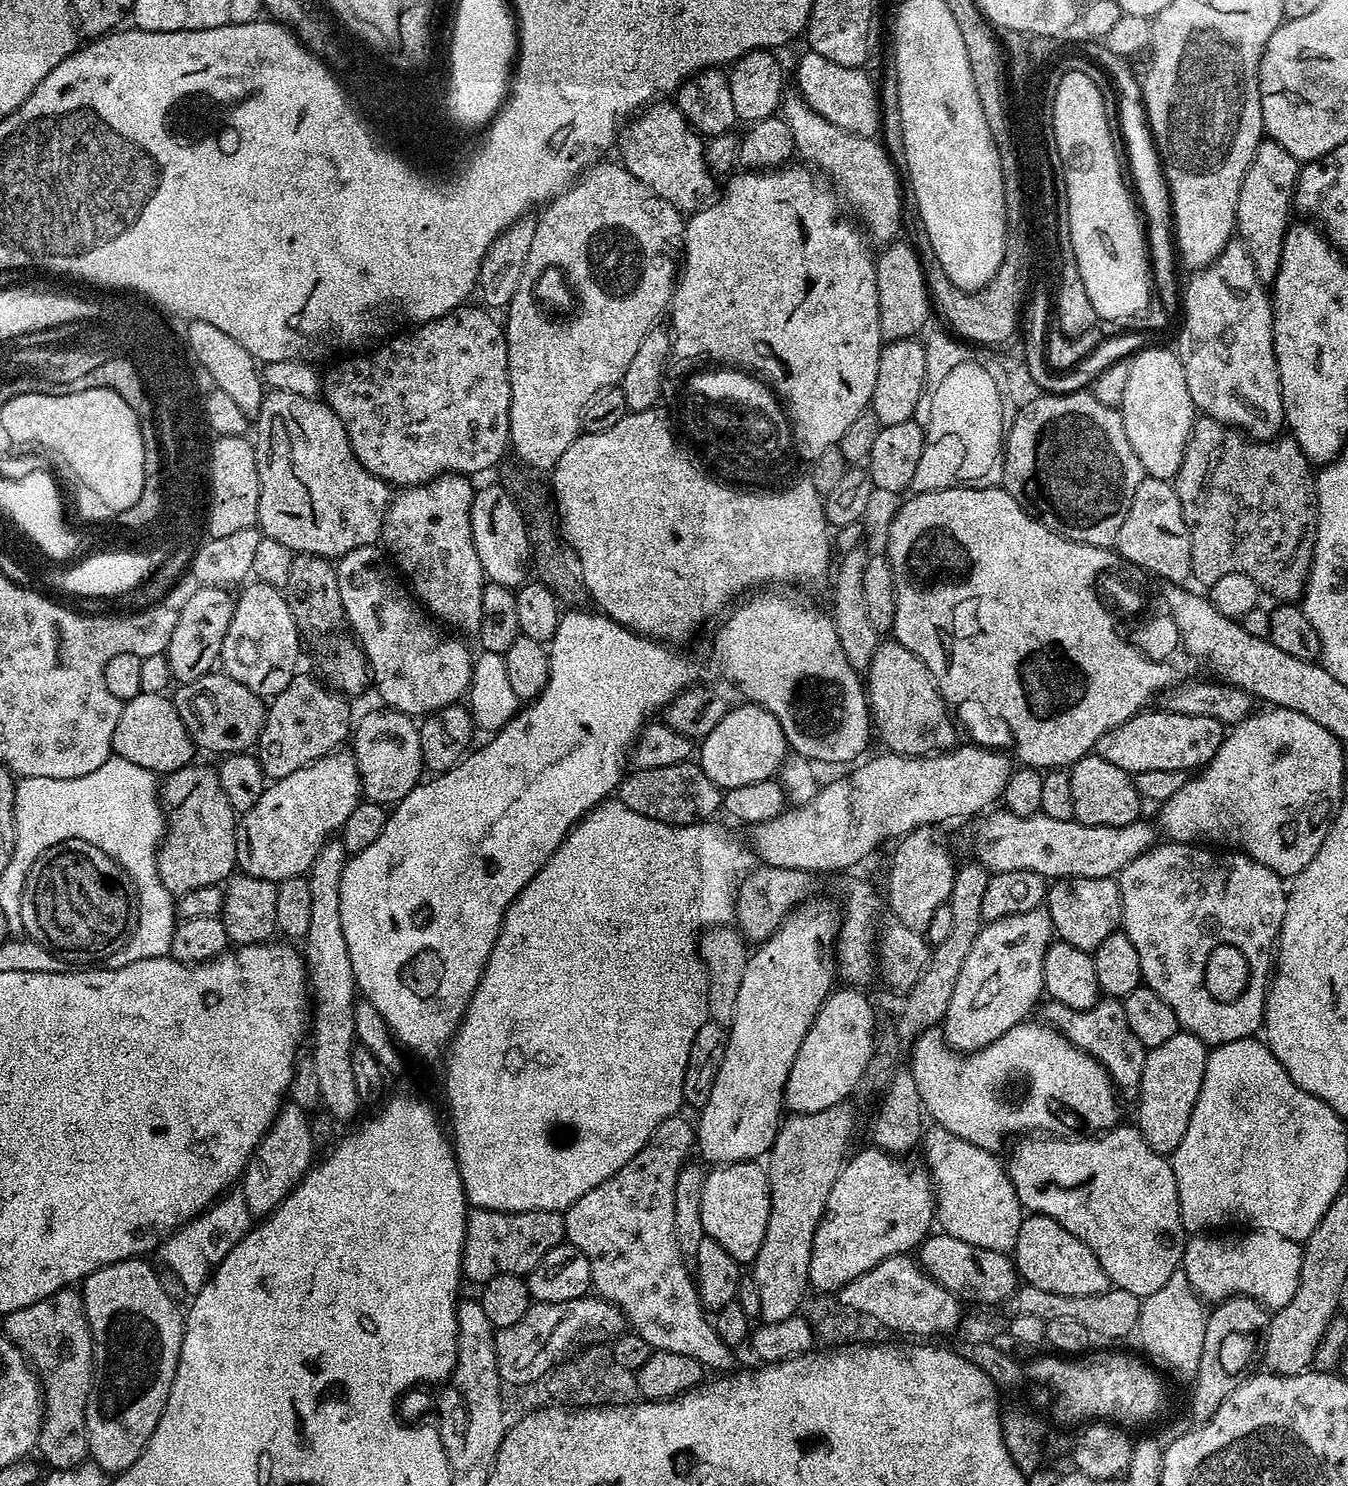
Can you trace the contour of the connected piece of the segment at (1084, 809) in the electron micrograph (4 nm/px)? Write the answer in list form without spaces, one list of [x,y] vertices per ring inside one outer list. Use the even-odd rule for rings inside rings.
[[[1086,755],[1071,765],[1068,777],[1070,794],[1074,797],[1074,818],[1080,824],[1117,828],[1134,823],[1141,815],[1142,801],[1135,779],[1118,766],[1106,762],[1106,758]]]

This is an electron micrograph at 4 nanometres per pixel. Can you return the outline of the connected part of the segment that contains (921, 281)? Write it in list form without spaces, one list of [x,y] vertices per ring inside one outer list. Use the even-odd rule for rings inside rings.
[[[895,240],[886,244],[877,255],[875,282],[878,286],[878,310],[880,311],[880,335],[885,341],[910,340],[925,331],[924,323],[931,311],[931,297],[920,264],[919,253],[911,243]]]

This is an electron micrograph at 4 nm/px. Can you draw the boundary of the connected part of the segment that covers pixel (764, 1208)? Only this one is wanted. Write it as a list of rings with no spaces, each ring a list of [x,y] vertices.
[[[743,1160],[737,1164],[722,1164],[713,1167],[711,1171],[700,1188],[700,1224],[704,1227],[703,1235],[718,1242],[718,1246],[722,1246],[722,1250],[726,1250],[726,1254],[730,1254],[730,1258],[737,1260],[741,1266],[751,1265],[758,1250],[762,1250],[762,1238],[766,1238],[766,1222],[770,1222],[768,1173],[759,1163],[751,1160]]]

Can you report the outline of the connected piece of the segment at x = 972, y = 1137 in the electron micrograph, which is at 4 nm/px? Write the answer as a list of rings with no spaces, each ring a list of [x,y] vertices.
[[[1044,1022],[1032,1023],[1015,1024],[1002,1038],[990,1042],[990,1046],[967,1054],[953,1052],[939,1027],[921,1032],[910,1048],[910,1071],[923,1111],[927,1115],[929,1112],[936,1119],[933,1121],[950,1130],[950,1134],[958,1134],[958,1138],[993,1154],[999,1153],[1007,1136],[1040,1133],[1068,1138],[1073,1134],[1099,1134],[1117,1127],[1121,1123],[1120,1104],[1116,1101],[1118,1089],[1107,1070],[1093,1056],[1075,1048],[1055,1028]]]

